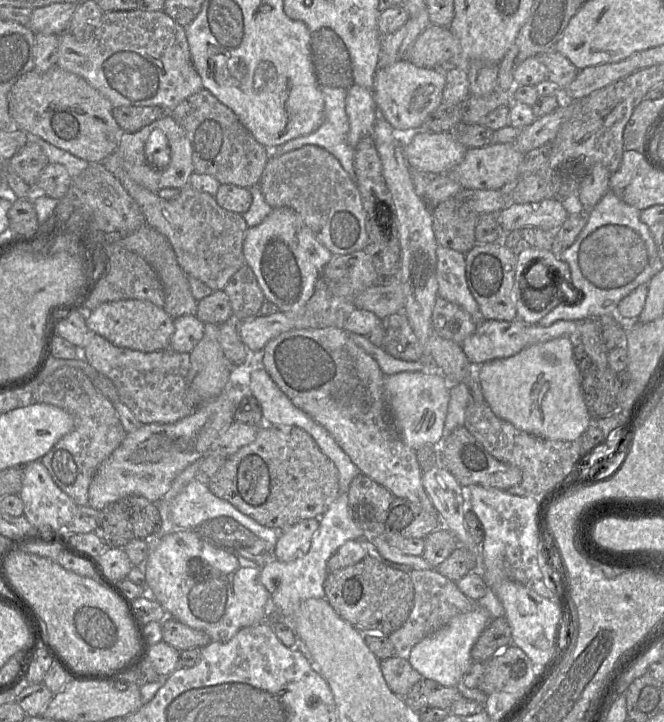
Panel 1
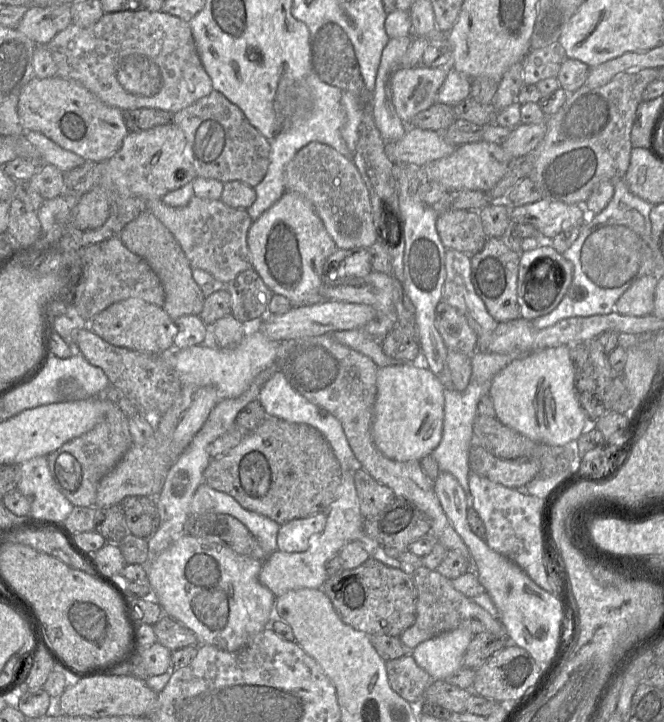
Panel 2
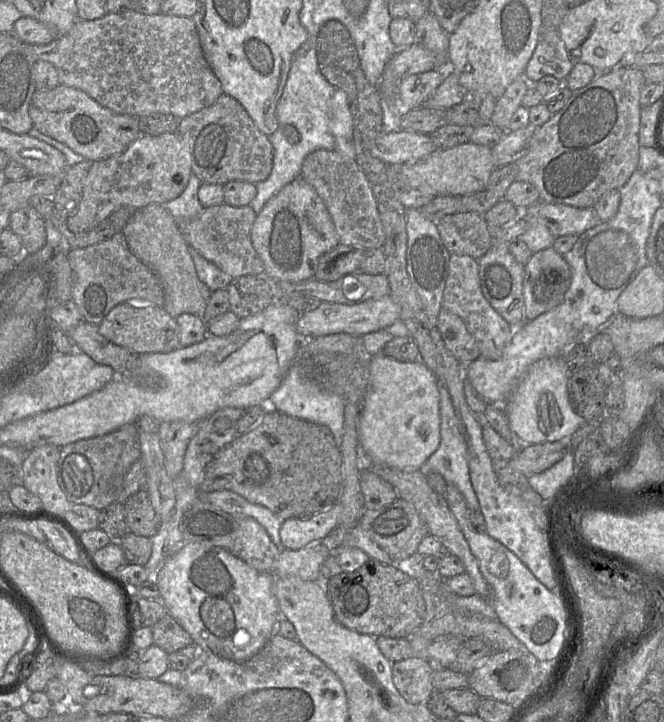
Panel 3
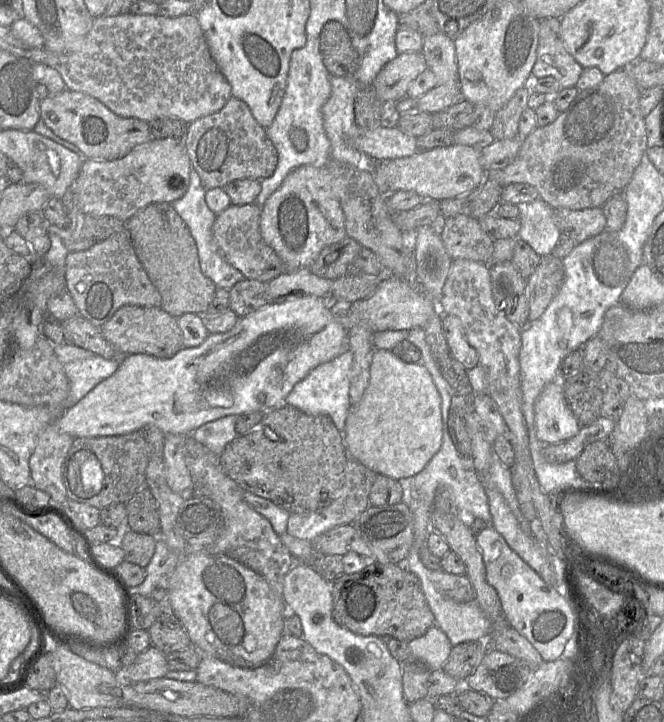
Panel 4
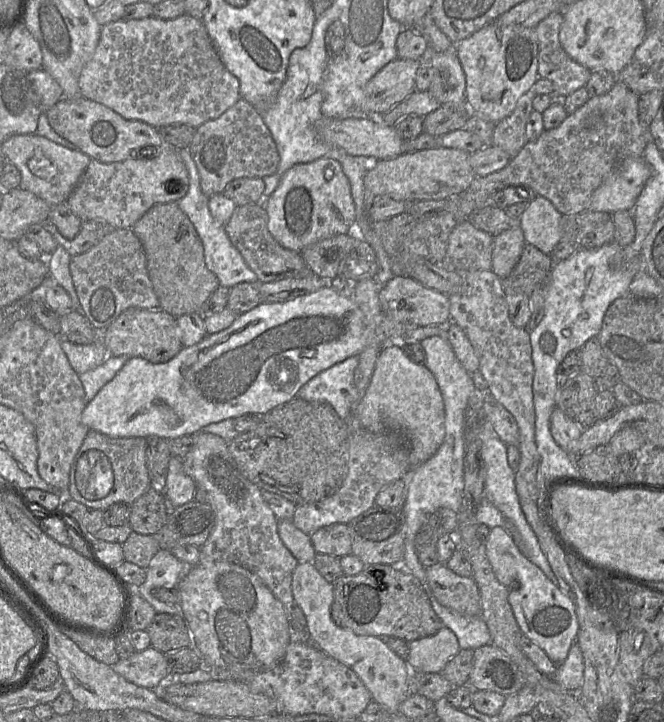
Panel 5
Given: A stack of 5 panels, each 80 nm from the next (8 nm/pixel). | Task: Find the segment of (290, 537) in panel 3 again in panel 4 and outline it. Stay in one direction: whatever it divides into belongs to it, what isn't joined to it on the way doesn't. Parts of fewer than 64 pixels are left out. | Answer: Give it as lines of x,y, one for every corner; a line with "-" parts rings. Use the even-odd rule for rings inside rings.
354,458
347,459
342,488
330,505
306,514
290,514
286,533
302,540
313,541
318,535
335,527
352,524
369,506
369,493
377,473
368,469

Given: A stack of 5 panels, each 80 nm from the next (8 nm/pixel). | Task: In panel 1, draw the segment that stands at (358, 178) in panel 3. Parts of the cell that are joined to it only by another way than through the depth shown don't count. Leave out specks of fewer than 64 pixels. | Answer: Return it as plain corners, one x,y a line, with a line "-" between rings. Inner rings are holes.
305,145
279,156
270,156
259,182
265,201
273,209
289,207
295,210
314,233
316,239
333,255
347,255
364,250
369,243
366,232
366,212
356,182
350,178
338,159
327,150

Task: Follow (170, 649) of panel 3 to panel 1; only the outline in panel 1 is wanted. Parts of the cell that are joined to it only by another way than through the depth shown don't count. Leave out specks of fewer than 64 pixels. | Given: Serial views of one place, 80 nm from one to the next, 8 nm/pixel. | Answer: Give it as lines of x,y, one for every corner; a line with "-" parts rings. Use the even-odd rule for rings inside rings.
166,616
161,622
162,641
178,651
196,647
204,647
211,641
210,637
197,629
193,629
178,620

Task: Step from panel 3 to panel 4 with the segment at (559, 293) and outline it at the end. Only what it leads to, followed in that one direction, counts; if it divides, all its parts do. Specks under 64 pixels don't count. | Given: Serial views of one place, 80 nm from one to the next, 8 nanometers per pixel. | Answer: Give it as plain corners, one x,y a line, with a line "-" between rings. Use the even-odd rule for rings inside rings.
553,254
542,256
539,265
527,279
529,322
540,318
559,292
563,281
564,265
562,259

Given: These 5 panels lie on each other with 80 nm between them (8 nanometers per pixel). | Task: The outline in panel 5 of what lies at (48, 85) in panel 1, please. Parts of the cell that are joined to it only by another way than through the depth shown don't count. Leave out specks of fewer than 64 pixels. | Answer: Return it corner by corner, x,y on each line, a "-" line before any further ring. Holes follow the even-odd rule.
63,96
45,113
50,126
59,136
99,162
121,162
131,158
135,151
143,150
146,146
154,146
151,148
157,150
165,144
157,128
142,121
127,120
109,107
83,96
79,98

